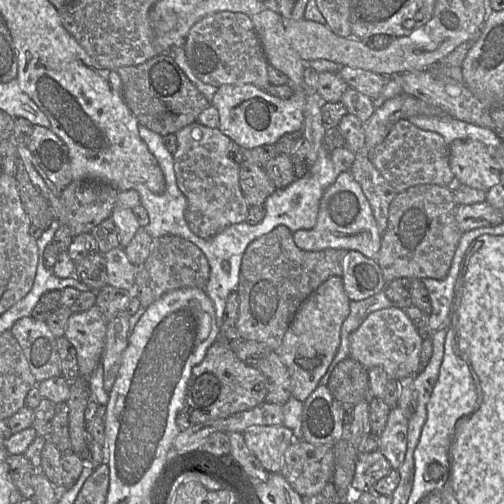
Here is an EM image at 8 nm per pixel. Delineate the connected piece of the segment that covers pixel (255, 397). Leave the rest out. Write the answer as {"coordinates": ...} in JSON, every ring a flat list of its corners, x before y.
{"coordinates":[[216,341,209,347,201,363,192,368,187,385,184,407,176,417,180,430,210,420,227,418,265,402,267,377,255,366,241,361,235,352]]}

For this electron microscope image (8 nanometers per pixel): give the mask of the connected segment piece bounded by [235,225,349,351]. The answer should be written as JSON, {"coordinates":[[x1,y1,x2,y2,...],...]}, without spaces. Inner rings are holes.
{"coordinates":[[284,225,252,241,243,255,238,283,239,316,235,326,243,340,262,342,277,351,301,304,328,278,342,277,348,252,336,248,302,250]]}

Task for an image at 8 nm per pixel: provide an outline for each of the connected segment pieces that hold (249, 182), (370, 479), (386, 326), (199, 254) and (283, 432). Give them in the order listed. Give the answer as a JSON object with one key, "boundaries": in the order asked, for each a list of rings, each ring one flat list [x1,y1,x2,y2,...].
{"boundaries":[[[244,160,239,166,239,184,248,206,264,206,266,199,276,190,264,167]],[[380,452,359,453,351,486,361,492,373,491,374,485,392,470]],[[392,306,372,312,350,336,350,357,365,368,381,367,390,379,417,374,423,339,403,309]],[[175,235,153,238,150,254,144,264,137,267,134,295,139,298,140,306,147,309,152,303,170,291,181,288,204,289,210,277,210,266,205,254,194,243]],[[282,425,251,427,243,432,244,441,262,466,270,473,280,473,284,453,294,441,291,429]]]}

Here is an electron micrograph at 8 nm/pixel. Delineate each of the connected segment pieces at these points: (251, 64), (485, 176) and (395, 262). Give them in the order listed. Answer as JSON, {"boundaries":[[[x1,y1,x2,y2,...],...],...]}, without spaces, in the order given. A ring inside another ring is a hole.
{"boundaries":[[[220,11,203,17,189,30,183,48,193,74,206,84,214,87,252,84,264,90,270,84,267,74,269,63,251,16,247,14]],[[461,138,449,149,455,181,488,192,498,184,501,168,489,148,478,140]],[[420,184,395,196,377,255,386,283,397,278,443,279,447,276,463,235,456,220,457,209,454,191,447,186]]]}

